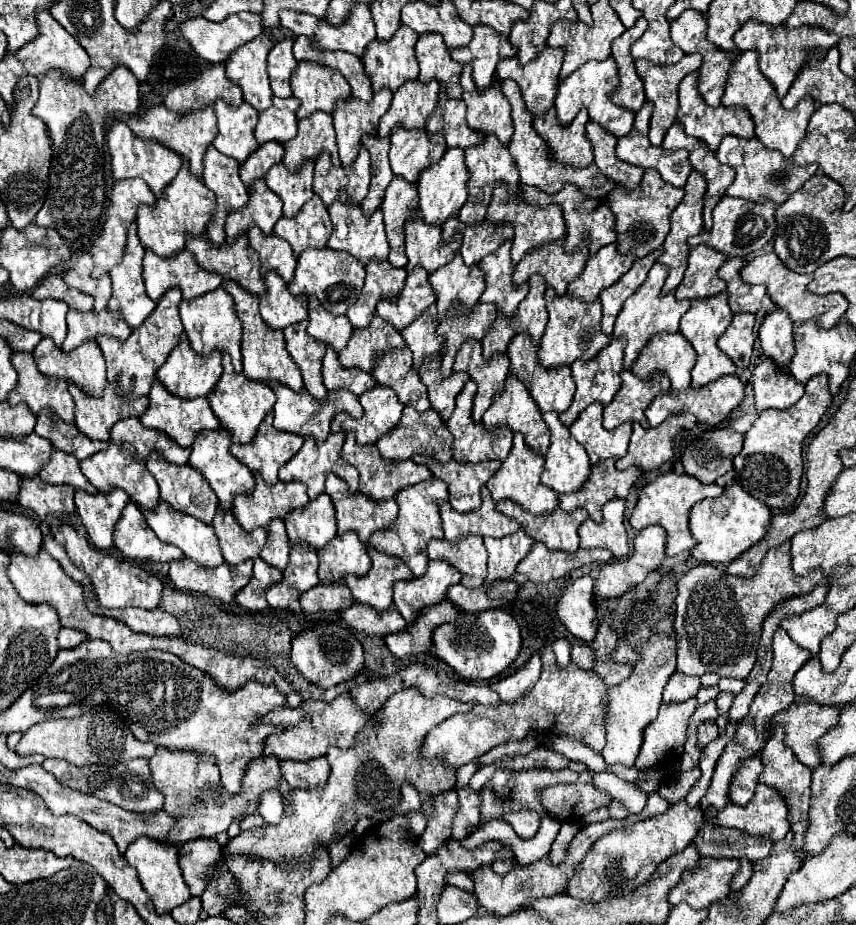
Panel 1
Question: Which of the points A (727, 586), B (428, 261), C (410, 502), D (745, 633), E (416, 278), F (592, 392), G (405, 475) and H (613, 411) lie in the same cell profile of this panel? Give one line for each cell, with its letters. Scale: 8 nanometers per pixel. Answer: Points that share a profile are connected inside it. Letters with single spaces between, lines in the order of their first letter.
A D
B
C
E
F
G
H

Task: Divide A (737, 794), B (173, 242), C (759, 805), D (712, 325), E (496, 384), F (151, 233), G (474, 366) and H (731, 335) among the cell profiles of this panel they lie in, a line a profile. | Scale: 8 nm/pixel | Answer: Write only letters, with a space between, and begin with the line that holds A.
A
B F
C
D
E G
H

